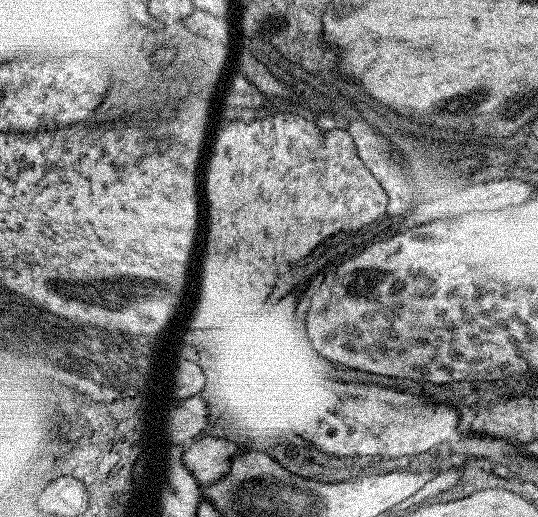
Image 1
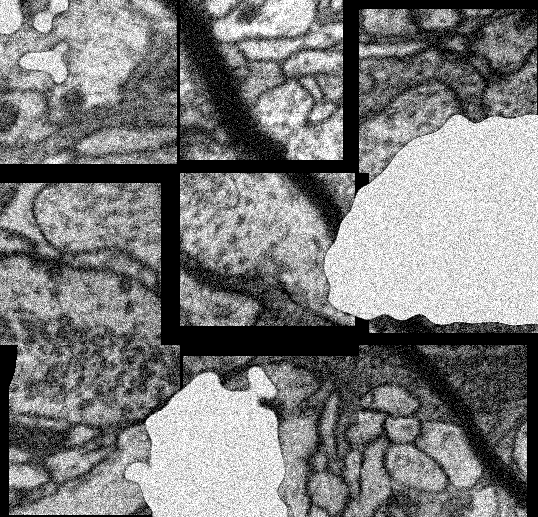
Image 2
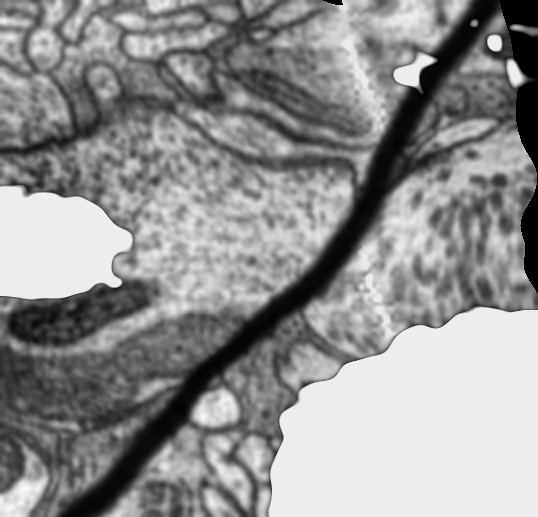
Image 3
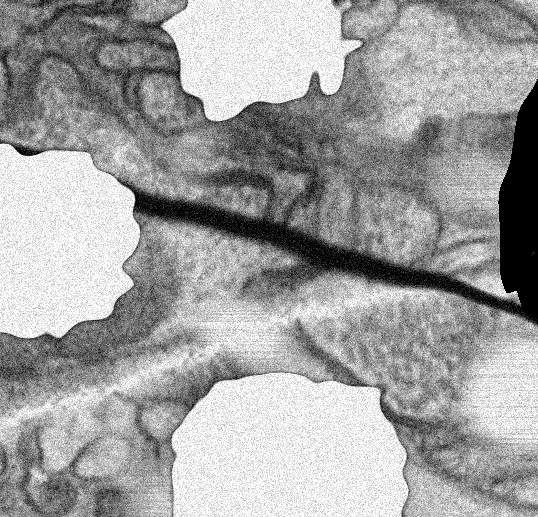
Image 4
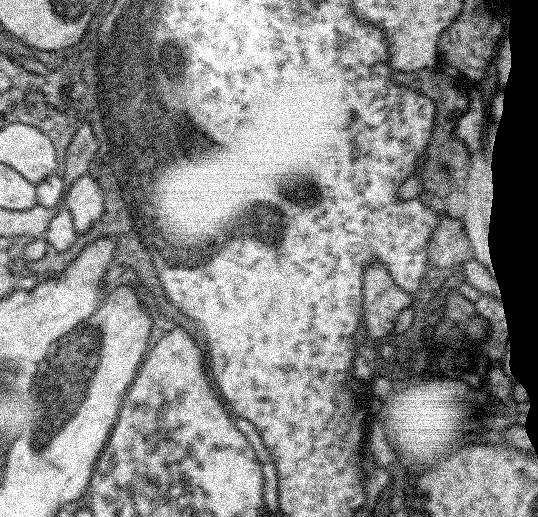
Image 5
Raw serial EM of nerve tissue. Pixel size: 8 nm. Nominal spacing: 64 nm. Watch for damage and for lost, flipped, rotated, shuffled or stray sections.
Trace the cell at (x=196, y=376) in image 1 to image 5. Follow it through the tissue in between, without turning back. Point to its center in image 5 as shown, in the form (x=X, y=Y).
(x=84, y=198)

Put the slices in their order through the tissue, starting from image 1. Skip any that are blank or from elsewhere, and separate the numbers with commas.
1, 3, 4, 2, 5

